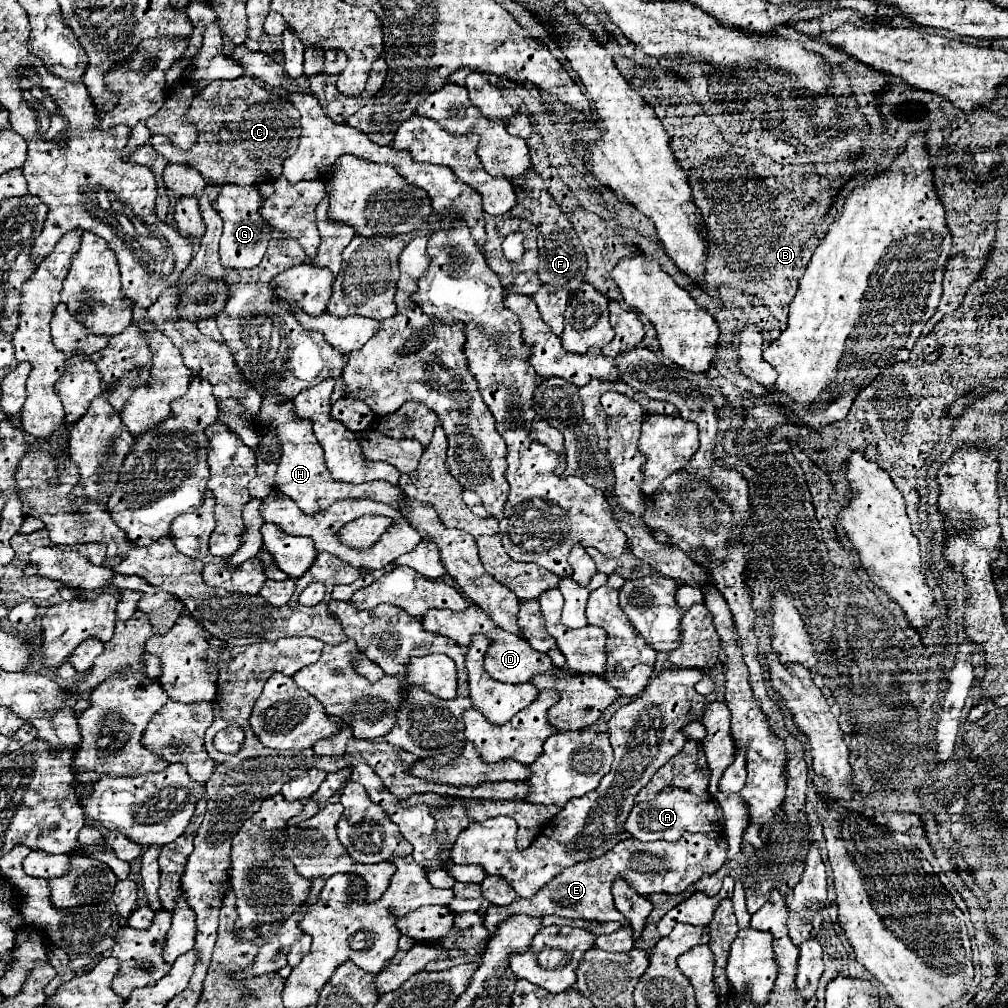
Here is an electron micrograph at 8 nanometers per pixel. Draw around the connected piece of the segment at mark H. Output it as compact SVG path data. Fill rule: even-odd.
M260 387L258 393L262 395L262 411L258 413L258 421L264 429L270 429L276 435L282 447L282 457L278 461L278 471L274 477L276 489L280 489L284 495L294 499L302 513L316 515L320 511L326 511L334 501L340 501L340 499L374 499L378 503L402 507L400 503L406 499L406 493L398 485L384 483L384 481L370 481L360 485L334 481L326 469L324 451L310 427L310 419L298 417L294 413L294 403L282 397L274 387Z

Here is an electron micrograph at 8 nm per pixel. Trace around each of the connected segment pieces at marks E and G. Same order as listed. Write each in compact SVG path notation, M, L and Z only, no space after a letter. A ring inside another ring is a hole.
M686 833L682 835L682 839L668 843L668 841L650 841L650 843L642 843L638 839L624 839L620 841L614 849L610 849L608 853L604 853L602 857L596 859L588 859L582 863L576 863L574 867L568 867L566 871L562 871L560 875L556 875L550 883L546 883L546 887L542 887L542 891L538 891L534 897L530 899L516 899L512 905L490 905L486 909L484 915L484 927L488 929L488 939L492 939L496 935L496 929L502 921L506 921L510 915L534 915L534 917L544 917L544 915L558 915L558 917L568 917L568 919L588 919L588 921L616 921L622 926L628 925L627 919L614 906L612 896L612 883L620 877L624 879L638 895L652 895L652 893L682 893L686 891L686 887L694 885L704 873L716 873L722 863L726 861L726 853L728 853L728 843L726 837L722 833Z
M226 183L220 189L220 195L212 201L214 211L218 211L218 215L224 219L224 233L219 242L220 263L224 267L254 269L260 265L270 241L270 225L266 225L260 217L262 205L264 197L258 193L256 187L238 187L230 183Z

